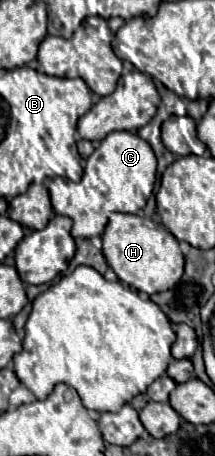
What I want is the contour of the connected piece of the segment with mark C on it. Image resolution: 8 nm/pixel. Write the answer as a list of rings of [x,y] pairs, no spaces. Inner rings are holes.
[[[111,132],[85,162],[79,182],[61,176],[45,178],[53,210],[73,220],[73,238],[101,236],[111,212],[137,214],[145,208],[157,178],[157,158],[151,146],[133,132]]]

